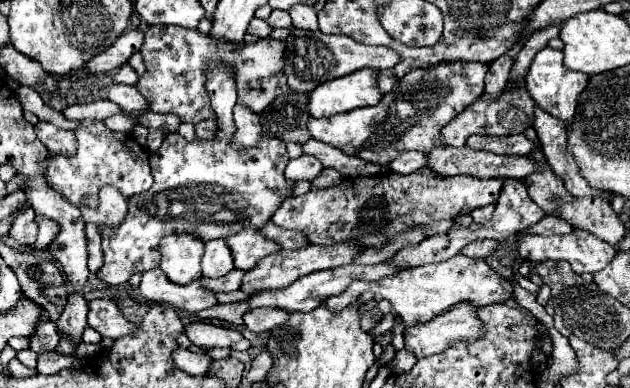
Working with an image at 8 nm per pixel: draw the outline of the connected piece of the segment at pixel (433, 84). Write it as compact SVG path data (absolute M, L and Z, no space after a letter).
M443 62L437 66L431 66L427 70L411 70L391 92L387 92L377 106L365 106L351 110L347 114L329 116L327 120L309 120L309 132L315 140L321 140L325 144L331 144L333 148L339 148L341 152L349 156L363 158L373 164L391 164L399 152L405 150L419 150L419 152L431 152L431 148L443 146L443 140L439 140L439 128L443 124L449 124L457 114L461 114L475 98L483 94L483 80L487 74L487 64L483 62Z

